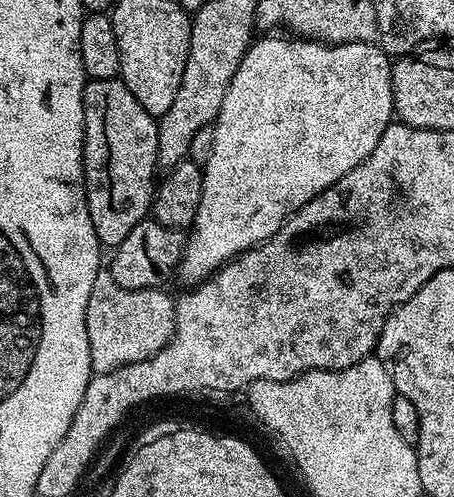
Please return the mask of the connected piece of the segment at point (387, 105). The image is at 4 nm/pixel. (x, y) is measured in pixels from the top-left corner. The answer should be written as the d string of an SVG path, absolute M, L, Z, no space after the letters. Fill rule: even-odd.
M262 35L259 41L257 38L251 44L250 48L246 50L240 67L236 67L236 75L232 75L228 95L224 95L224 103L220 103L220 111L213 124L212 159L208 159L208 163L202 171L204 191L200 195L200 211L196 211L196 219L186 237L182 261L178 264L177 276L183 277L187 281L185 283L187 286L193 287L199 281L205 281L210 274L215 273L218 268L231 261L239 253L264 244L269 237L276 235L276 231L280 231L280 227L294 210L304 207L323 189L332 187L332 183L336 183L344 175L348 175L348 171L352 171L352 167L356 167L370 154L372 147L376 147L376 143L380 143L380 135L384 135L384 131L391 125L392 118L395 116L391 64L391 54L385 53L380 47L359 41L345 41L342 45L336 45L299 39L294 35Z

